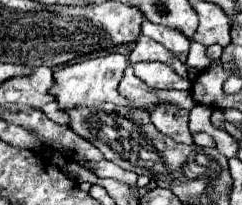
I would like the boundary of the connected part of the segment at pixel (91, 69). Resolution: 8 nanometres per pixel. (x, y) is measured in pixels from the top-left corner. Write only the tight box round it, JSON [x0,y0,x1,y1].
[50,52,134,110]

